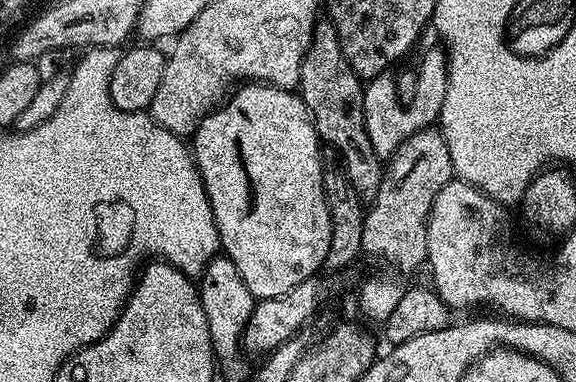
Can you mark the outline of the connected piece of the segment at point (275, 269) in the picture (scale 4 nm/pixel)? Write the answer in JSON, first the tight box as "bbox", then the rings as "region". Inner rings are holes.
{"bbox":[190,83,332,298],"region":[[[263,83],[241,84],[223,104],[201,119],[196,132],[190,138],[190,148],[193,157],[196,158],[196,169],[200,172],[204,190],[210,199],[210,207],[214,215],[214,223],[218,227],[223,256],[230,258],[234,263],[242,283],[246,283],[246,287],[252,292],[253,298],[286,295],[286,291],[290,291],[290,287],[298,287],[298,283],[317,276],[321,272],[322,266],[328,259],[330,231],[332,230],[330,211],[324,198],[324,184],[322,183],[322,171],[324,170],[322,139],[316,134],[310,111],[304,105],[304,100],[300,98],[299,92],[291,89],[279,89],[277,85]]]}

